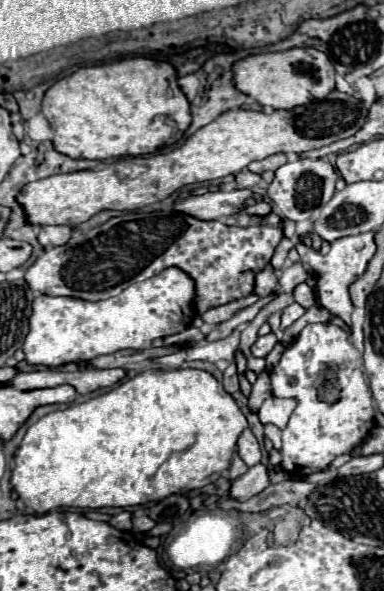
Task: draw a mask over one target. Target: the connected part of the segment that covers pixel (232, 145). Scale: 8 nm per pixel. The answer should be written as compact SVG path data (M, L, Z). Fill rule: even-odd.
M332 90L324 100L298 106L294 110L274 110L274 112L254 112L254 110L228 110L216 120L192 134L180 148L168 154L156 154L150 158L136 158L136 164L148 166L148 172L134 180L122 180L112 168L104 170L84 170L72 174L54 174L44 180L36 180L24 186L18 194L18 202L24 206L26 220L30 224L66 224L78 226L90 220L102 210L132 211L160 202L172 196L178 188L186 184L206 182L238 174L254 160L264 160L276 152L296 152L328 146L336 140L350 138L368 120L368 106L346 92Z

